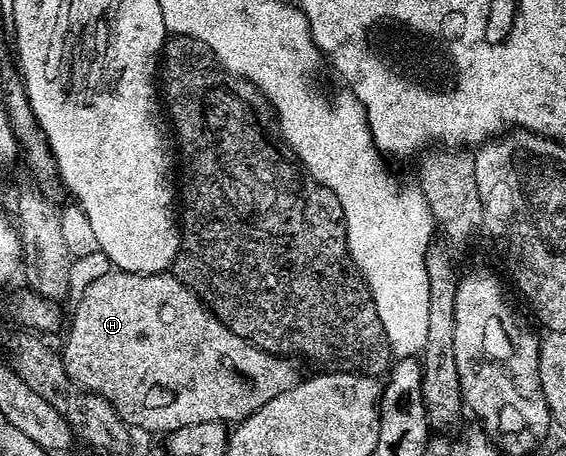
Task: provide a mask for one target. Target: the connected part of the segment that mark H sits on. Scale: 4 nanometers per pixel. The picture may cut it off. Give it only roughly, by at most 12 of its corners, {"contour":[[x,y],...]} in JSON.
{"contour":[[174,273],[83,290],[65,372],[128,427],[238,424],[301,381]]}

